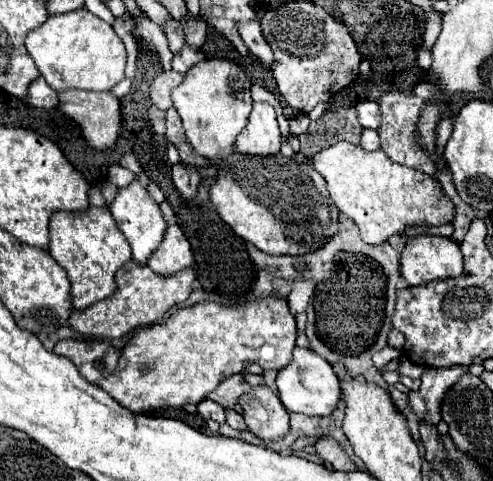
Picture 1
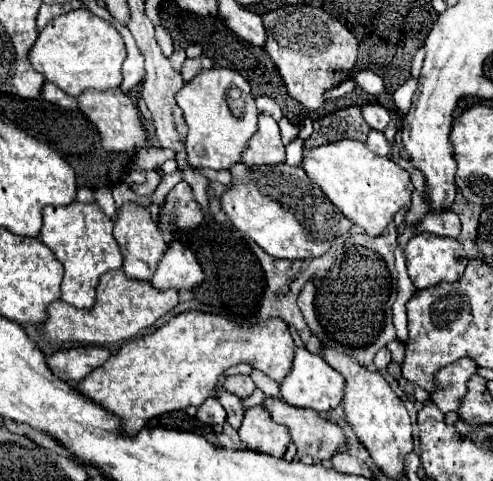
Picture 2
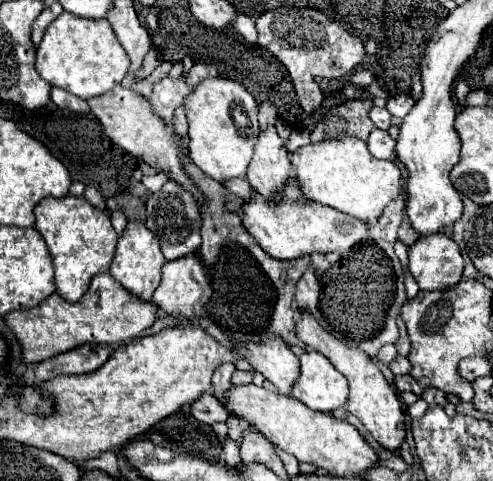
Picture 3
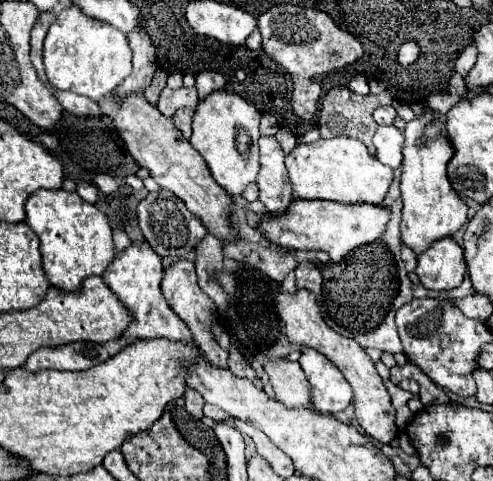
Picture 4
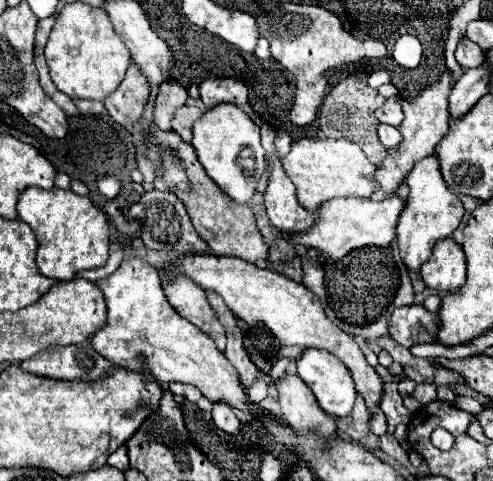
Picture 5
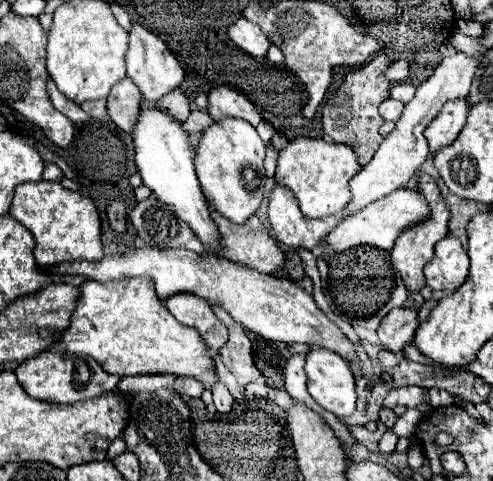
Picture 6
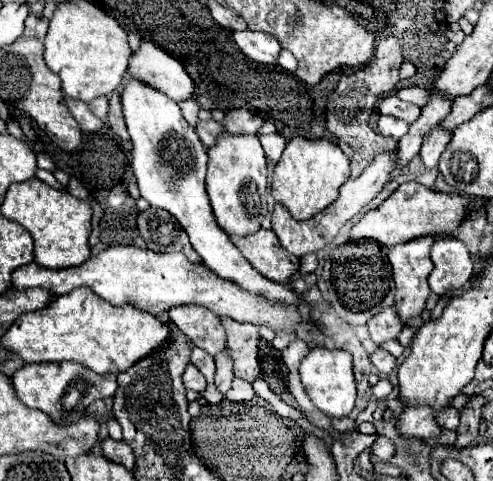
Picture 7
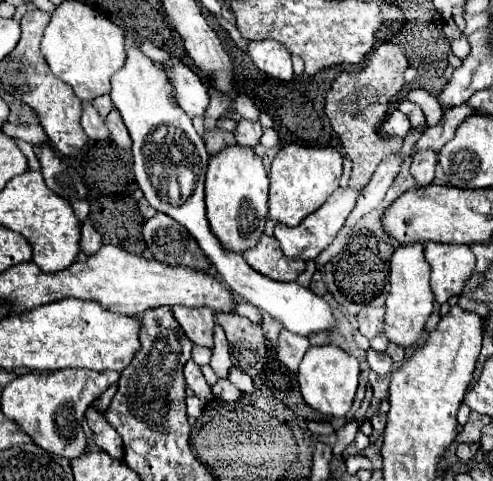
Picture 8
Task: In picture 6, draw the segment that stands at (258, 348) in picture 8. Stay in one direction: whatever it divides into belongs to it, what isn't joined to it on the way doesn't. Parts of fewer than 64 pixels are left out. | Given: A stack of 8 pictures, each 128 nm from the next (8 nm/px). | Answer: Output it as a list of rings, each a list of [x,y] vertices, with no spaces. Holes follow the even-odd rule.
[[[214,306],[214,314],[226,324],[226,328],[230,332],[228,342],[220,348],[222,362],[236,376],[240,386],[256,382],[260,378],[260,370],[256,368],[256,364],[252,360],[252,344],[250,344],[250,338],[246,336],[244,326],[234,322],[232,316],[228,316],[228,312],[224,312],[218,306]]]

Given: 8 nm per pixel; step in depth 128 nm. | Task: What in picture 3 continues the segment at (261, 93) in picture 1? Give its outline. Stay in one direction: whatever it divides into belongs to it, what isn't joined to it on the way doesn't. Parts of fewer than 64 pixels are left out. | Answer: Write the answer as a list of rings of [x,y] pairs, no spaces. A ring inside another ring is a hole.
[[[262,102],[258,106],[258,120],[260,120],[260,130],[264,130],[266,126],[274,126],[278,122],[278,112],[270,102]]]

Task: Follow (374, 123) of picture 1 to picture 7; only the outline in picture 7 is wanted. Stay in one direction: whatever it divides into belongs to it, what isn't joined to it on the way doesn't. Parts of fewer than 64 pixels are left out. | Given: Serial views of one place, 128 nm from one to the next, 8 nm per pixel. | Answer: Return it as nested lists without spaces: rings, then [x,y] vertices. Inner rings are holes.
[[[388,96],[388,98],[380,100],[378,110],[380,110],[380,114],[390,114],[390,116],[402,118],[408,124],[412,124],[420,116],[420,108],[418,106],[414,106],[410,102],[404,102],[398,96]]]

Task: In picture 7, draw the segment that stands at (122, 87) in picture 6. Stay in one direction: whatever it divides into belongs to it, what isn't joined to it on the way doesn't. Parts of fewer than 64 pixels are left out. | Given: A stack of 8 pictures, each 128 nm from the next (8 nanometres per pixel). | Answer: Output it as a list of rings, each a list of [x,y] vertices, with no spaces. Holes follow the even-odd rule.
[[[112,92],[110,96],[110,110],[108,110],[108,124],[114,130],[114,134],[120,140],[128,140],[128,132],[126,132],[126,124],[124,124],[124,116],[122,116],[122,108],[120,108],[120,92]]]

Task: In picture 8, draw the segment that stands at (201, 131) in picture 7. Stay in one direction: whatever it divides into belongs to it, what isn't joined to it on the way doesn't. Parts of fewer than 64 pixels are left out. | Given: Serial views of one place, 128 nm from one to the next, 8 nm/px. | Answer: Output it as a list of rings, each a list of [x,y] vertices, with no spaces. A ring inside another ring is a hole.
[[[218,128],[206,132],[204,140],[206,140],[206,150],[208,150],[210,156],[216,156],[220,150],[236,144],[232,132],[224,132],[224,130],[218,130]]]

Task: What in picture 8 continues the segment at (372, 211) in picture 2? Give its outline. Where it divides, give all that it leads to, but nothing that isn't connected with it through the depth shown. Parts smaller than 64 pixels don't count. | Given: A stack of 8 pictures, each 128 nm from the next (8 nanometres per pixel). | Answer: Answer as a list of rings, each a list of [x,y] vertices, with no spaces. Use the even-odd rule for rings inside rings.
[[[300,144],[284,146],[270,166],[270,210],[268,218],[276,224],[296,226],[308,214],[318,210],[340,186],[342,154],[334,148],[306,148]]]

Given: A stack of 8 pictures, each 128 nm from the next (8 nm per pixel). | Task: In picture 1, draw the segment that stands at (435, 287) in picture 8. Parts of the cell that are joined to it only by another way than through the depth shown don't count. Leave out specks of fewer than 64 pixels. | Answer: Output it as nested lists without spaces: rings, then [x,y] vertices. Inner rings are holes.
[[[420,234],[408,238],[402,256],[400,272],[410,286],[420,286],[436,278],[458,278],[462,274],[464,256],[452,238]]]

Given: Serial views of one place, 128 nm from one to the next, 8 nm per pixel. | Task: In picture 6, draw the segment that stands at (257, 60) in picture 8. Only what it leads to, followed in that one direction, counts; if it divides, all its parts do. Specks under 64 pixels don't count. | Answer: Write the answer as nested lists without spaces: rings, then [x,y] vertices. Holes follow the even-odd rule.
[[[238,18],[238,22],[228,28],[228,36],[238,48],[252,54],[254,58],[266,58],[266,52],[270,48],[270,40],[260,30],[260,26],[252,24],[244,18]]]

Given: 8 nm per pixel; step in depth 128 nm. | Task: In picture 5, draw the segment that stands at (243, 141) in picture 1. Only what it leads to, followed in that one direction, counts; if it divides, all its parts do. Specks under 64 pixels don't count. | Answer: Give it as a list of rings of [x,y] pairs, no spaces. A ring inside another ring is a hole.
[[[262,124],[260,134],[262,134],[262,146],[264,146],[266,156],[270,158],[270,166],[272,166],[268,188],[264,192],[264,206],[266,206],[270,224],[284,234],[306,232],[308,228],[314,226],[316,216],[298,204],[292,180],[282,170],[280,160],[272,154],[274,138],[276,138],[274,128],[270,128],[268,124]]]

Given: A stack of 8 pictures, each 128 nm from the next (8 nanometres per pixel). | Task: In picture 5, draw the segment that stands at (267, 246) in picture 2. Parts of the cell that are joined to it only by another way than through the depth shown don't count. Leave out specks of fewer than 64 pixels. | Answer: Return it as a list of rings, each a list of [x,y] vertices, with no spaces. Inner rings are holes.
[[[392,194],[384,200],[370,198],[340,198],[330,200],[320,208],[316,224],[302,234],[294,234],[294,240],[306,248],[318,248],[334,260],[340,260],[354,248],[362,246],[390,246],[396,240],[396,224],[406,208],[406,200],[398,194]]]

